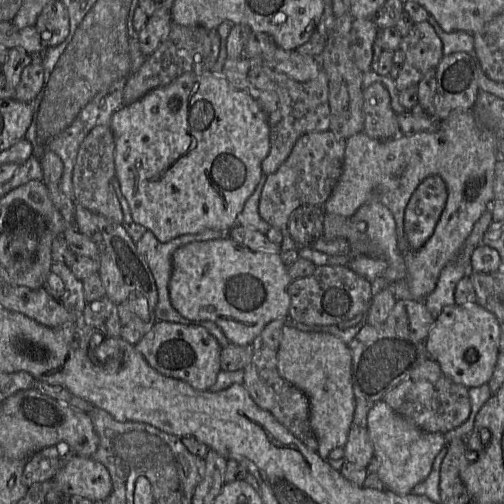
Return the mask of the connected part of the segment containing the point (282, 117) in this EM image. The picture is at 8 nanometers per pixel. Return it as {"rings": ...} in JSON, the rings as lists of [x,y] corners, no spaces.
{"rings":[[[269,61],[254,66],[248,72],[248,79],[256,88],[274,91],[279,96],[276,109],[268,114],[270,150],[262,161],[265,175],[275,172],[290,155],[296,141],[304,134],[323,132],[330,129],[329,80],[320,69],[317,76],[307,82],[299,82],[272,67]]]}

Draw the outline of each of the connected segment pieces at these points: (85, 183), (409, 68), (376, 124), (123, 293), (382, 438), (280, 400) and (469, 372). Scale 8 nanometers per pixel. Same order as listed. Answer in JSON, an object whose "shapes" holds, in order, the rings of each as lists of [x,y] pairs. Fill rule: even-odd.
{"shapes":[[[[96,126],[85,137],[77,154],[72,177],[75,203],[122,224],[123,211],[112,184],[115,175],[115,138],[111,126]]],[[[428,21],[415,23],[410,32],[402,37],[399,49],[405,53],[405,63],[395,79],[399,92],[412,85],[418,85],[430,69],[437,68],[444,56],[442,40]]],[[[379,82],[363,89],[363,132],[372,139],[389,140],[404,135],[400,129],[397,113],[391,107],[387,88]]],[[[101,244],[99,246],[101,247],[101,251],[97,257],[100,265],[98,273],[105,287],[106,297],[119,305],[129,299],[131,289],[112,257],[102,249]]],[[[383,400],[373,404],[369,410],[367,429],[374,447],[374,458],[378,462],[378,476],[387,490],[399,495],[411,493],[415,485],[427,478],[435,457],[446,446],[444,433],[423,431],[410,419],[396,413]]],[[[279,318],[268,323],[251,343],[253,355],[250,363],[244,368],[243,385],[254,402],[263,410],[270,412],[284,427],[310,450],[317,452],[318,440],[310,425],[310,404],[307,395],[278,372],[277,356],[282,329],[289,318]]],[[[478,303],[450,305],[442,309],[425,340],[430,358],[439,363],[444,375],[467,388],[488,383],[500,352],[500,322]]]]}

